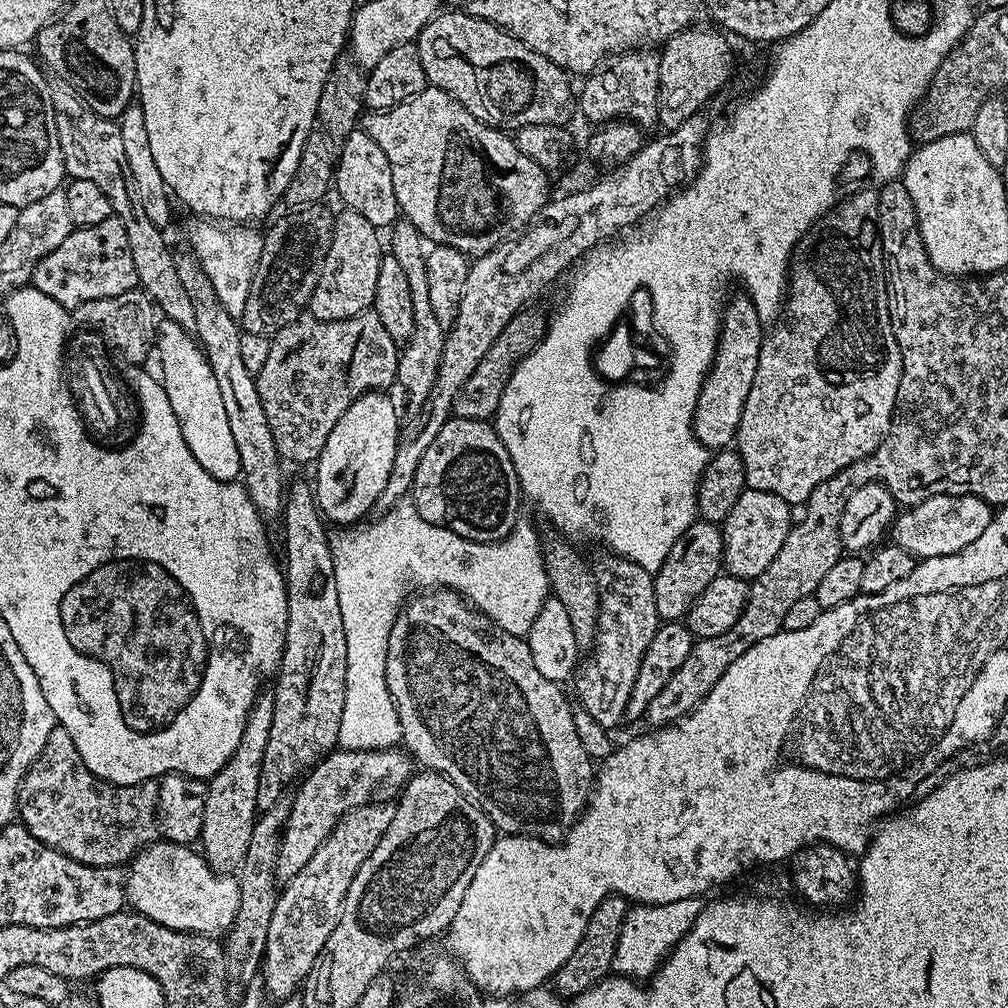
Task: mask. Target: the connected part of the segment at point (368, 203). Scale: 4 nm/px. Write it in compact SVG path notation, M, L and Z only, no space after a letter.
M363 130L351 132L339 145L334 160L334 192L348 203L345 205L351 211L362 214L362 218L366 218L366 222L373 224L377 230L387 229L398 220L390 162L386 162L386 154L382 154L378 142L374 142L374 138Z

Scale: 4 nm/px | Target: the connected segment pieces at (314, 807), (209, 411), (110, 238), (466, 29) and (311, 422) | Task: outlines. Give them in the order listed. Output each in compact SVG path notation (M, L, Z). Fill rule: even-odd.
M399 747L386 748L383 752L346 752L333 750L299 781L300 793L291 797L292 809L284 831L280 833L276 879L280 882L292 880L314 858L314 850L326 842L334 826L351 808L369 803L379 790L380 784L389 780L403 786L414 772L414 764L407 751Z
M161 319L156 330L154 352L157 357L160 355L158 376L166 390L166 398L170 398L170 406L174 406L174 418L178 418L182 438L186 438L186 446L192 448L194 458L198 458L206 474L219 480L235 481L241 475L238 446L234 446L234 434L230 431L226 406L222 403L222 393L214 379L214 370L210 370L210 362L204 357L204 349L200 347L196 336L189 329L178 326L173 320Z
M117 216L106 218L106 222L98 222L98 226L85 228L73 227L71 234L50 254L46 254L33 270L31 287L42 290L46 298L54 298L69 310L82 306L82 302L94 302L94 298L114 298L118 294L135 292L138 288L138 274L134 270L134 258L130 255L130 242L126 239L126 230Z
M467 10L460 12L441 11L427 24L414 41L418 54L422 58L422 70L426 70L429 85L449 92L454 99L474 118L484 124L490 124L501 130L519 130L528 124L555 124L561 118L568 99L573 99L574 88L568 85L569 73L559 68L550 58L538 54L521 40L515 40L509 32L486 22L477 16L471 16Z
M375 310L359 312L356 316L351 316L345 320L318 320L311 314L305 314L300 319L290 322L290 326L278 330L276 335L271 337L271 342L270 358L266 358L265 365L257 374L256 385L258 386L258 398L262 398L262 410L266 410L266 422L270 422L270 434L274 434L274 446L278 450L281 461L284 462L293 460L296 464L309 463L308 465L311 465L319 460L322 450L326 446L326 438L330 438L330 430L334 430L334 426L338 426L338 418L342 418L342 414L346 414L346 410L350 410L353 402L368 392L388 390L391 384L393 387L396 380L398 342L394 338L390 338L389 331L386 330L386 326L382 326L382 318L378 318Z

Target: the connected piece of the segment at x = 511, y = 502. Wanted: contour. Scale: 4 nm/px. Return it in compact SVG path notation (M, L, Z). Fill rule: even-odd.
M461 416L449 418L442 430L438 430L438 438L434 438L430 446L426 446L426 454L422 454L422 462L418 462L418 474L414 474L410 489L410 502L416 507L416 512L426 518L426 522L448 528L462 538L487 544L505 540L515 530L520 500L522 504L514 462L506 446L498 438L495 427L486 420L471 420Z

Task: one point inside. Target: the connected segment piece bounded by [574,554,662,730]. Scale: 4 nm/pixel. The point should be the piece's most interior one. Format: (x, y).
(628, 620)

